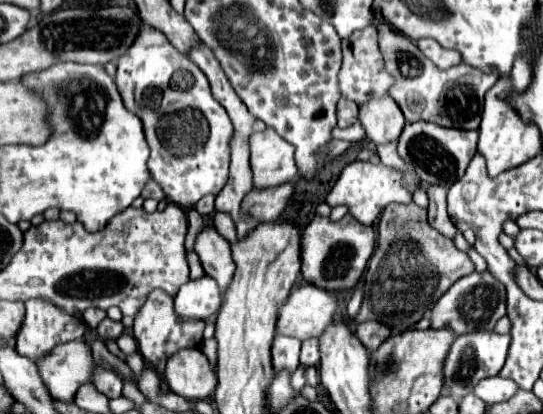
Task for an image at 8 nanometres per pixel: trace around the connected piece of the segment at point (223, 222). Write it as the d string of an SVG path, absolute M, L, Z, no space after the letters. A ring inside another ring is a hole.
M214 213L214 227L216 227L216 231L218 231L230 245L238 241L238 237L236 237L236 227L234 227L230 215Z

